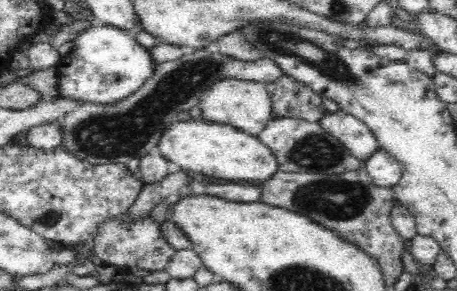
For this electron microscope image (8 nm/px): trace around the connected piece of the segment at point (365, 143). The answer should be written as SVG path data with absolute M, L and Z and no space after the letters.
M342 111L328 112L318 122L325 131L340 140L354 157L364 163L374 151L378 151L375 134L356 117Z

